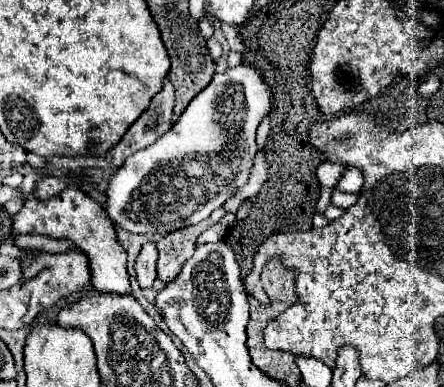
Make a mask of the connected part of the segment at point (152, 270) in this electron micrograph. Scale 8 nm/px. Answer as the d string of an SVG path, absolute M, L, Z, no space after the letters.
M146 243L142 245L136 263L134 263L134 271L136 271L136 279L140 283L142 289L152 287L154 279L156 279L156 261L158 261L158 249L154 243Z

